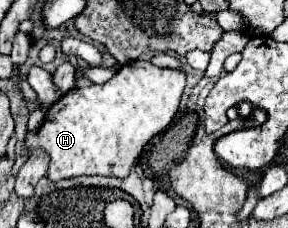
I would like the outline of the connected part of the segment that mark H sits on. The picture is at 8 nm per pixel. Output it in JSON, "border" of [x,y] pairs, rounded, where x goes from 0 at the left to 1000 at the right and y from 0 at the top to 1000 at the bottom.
{"border":[[[462,263],[413,298],[413,316],[372,351],[365,368],[253,386],[240,412],[219,412],[156,500],[156,535],[128,579],[94,579],[80,614],[80,658],[101,667],[115,649],[142,649],[170,675],[170,746],[163,789],[205,798],[219,781],[253,772],[406,772],[441,781],[497,675],[503,632],[545,596],[559,570],[587,553],[608,491],[622,482],[628,421],[642,386],[642,316],[587,307],[531,289],[517,263]]]}

